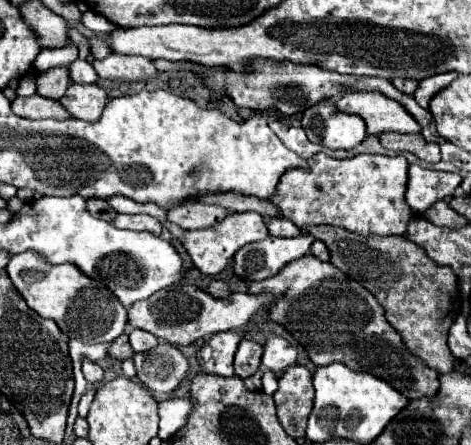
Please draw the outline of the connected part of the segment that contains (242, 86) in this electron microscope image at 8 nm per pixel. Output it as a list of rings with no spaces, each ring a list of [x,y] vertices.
[[[253,59],[253,69],[245,75],[237,75],[233,71],[229,71],[229,75],[227,75],[227,95],[233,99],[233,103],[237,103],[237,107],[247,107],[251,111],[263,111],[273,105],[281,115],[299,115],[305,109],[313,107],[315,103],[337,97],[339,93],[345,93],[345,91],[379,91],[379,93],[387,95],[389,99],[395,99],[397,103],[401,103],[413,115],[413,119],[421,125],[421,135],[427,141],[435,141],[435,143],[445,141],[443,137],[437,135],[431,113],[427,109],[419,107],[411,95],[397,91],[391,85],[391,81],[387,81],[387,79],[365,77],[365,75],[341,75],[335,71],[323,71],[313,65],[295,65],[295,63],[287,63],[287,61],[275,63],[269,59]]]

